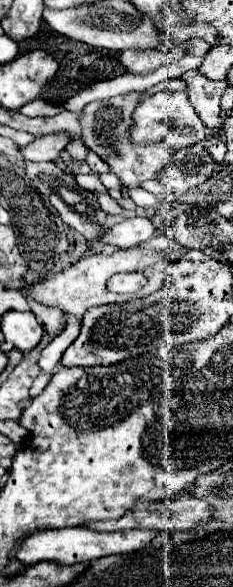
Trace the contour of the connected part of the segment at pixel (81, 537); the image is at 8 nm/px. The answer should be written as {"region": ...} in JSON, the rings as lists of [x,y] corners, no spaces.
{"region":[[[61,528],[61,530],[41,530],[29,536],[17,558],[25,564],[37,564],[41,560],[53,560],[59,564],[81,564],[91,562],[111,554],[131,554],[145,548],[159,532],[155,530],[123,530],[123,532],[95,532],[89,528]]]}

